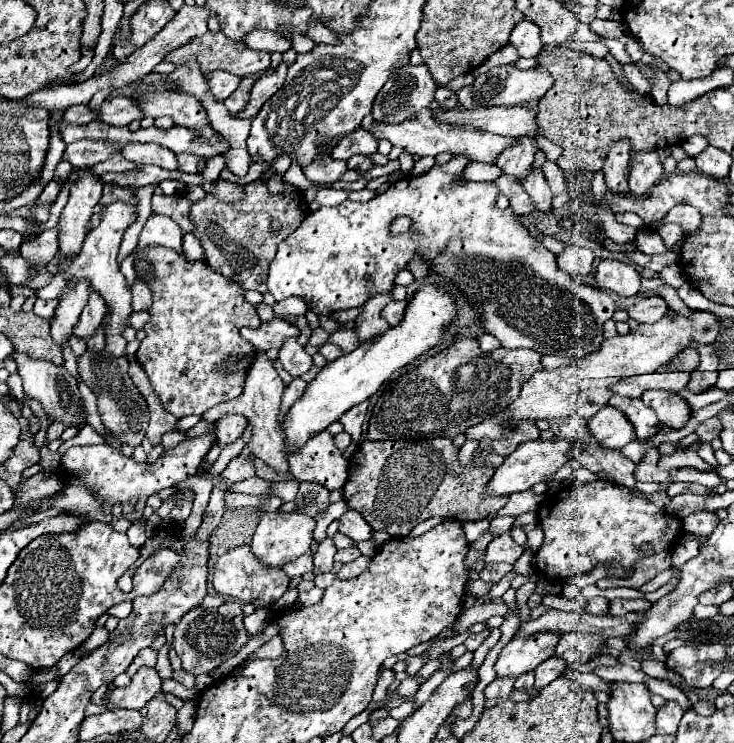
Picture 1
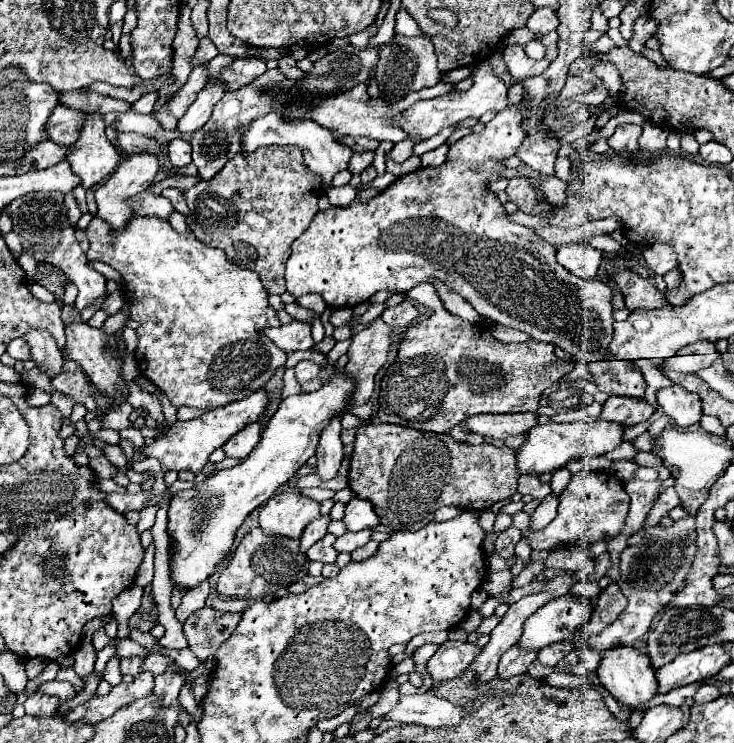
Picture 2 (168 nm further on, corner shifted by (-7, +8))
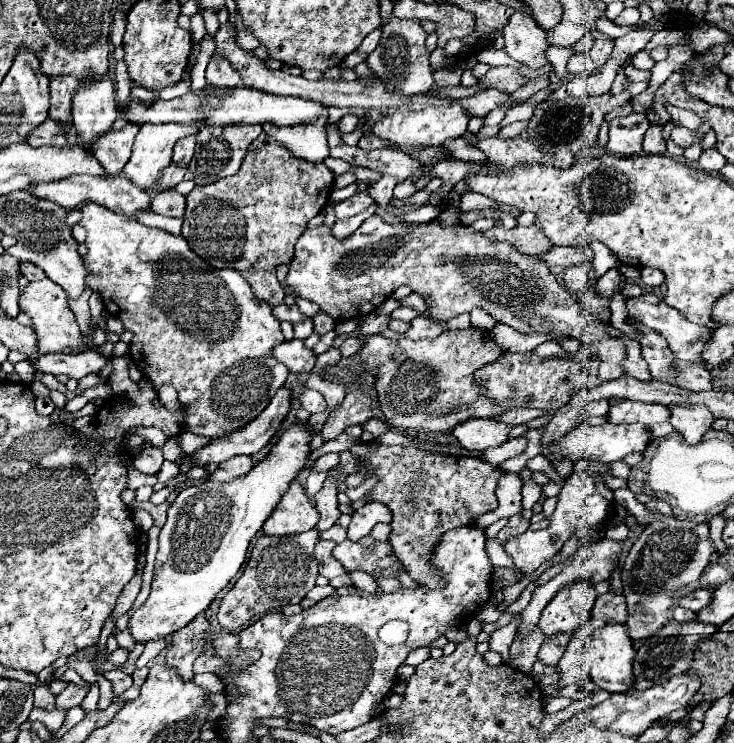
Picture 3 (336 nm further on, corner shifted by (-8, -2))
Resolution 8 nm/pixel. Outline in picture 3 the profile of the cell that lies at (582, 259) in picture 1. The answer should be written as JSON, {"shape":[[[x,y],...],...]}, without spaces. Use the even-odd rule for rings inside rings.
{"shape":[[[591,264],[565,268],[565,272],[563,272],[563,286],[569,292],[583,292],[589,286],[589,276],[591,276]]]}

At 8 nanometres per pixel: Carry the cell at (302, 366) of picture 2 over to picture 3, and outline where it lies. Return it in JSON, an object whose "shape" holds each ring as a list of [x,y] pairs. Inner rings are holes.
{"shape":[[[305,388],[303,394],[301,394],[301,406],[303,406],[309,414],[319,414],[319,412],[323,412],[323,410],[327,408],[327,402],[325,402],[325,398],[323,398],[319,392]]]}

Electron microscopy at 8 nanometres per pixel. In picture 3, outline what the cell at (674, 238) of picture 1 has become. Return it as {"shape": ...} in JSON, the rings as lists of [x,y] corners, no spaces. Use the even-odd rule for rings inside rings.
{"shape":[[[641,268],[641,280],[643,284],[647,286],[661,286],[665,276],[661,276],[661,270],[655,270],[655,268]]]}

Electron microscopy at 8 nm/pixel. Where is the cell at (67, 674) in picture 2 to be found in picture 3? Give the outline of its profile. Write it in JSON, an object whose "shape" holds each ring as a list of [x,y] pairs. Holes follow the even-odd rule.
{"shape":[[[38,686],[35,688],[33,706],[47,711],[55,709],[55,696],[51,693],[49,686]]]}

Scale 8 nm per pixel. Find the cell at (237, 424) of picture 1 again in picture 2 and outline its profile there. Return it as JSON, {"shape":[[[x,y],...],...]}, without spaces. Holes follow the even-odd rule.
{"shape":[[[250,422],[244,430],[234,434],[224,444],[224,452],[226,456],[232,456],[232,458],[246,458],[254,450],[258,440],[260,440],[260,426],[258,422]]]}

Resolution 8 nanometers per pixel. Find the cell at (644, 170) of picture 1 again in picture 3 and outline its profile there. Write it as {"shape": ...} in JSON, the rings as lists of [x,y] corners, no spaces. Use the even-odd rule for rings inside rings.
{"shape":[[[661,124],[649,126],[649,130],[645,132],[643,150],[645,150],[645,154],[665,154],[665,138],[663,138],[663,126]]]}

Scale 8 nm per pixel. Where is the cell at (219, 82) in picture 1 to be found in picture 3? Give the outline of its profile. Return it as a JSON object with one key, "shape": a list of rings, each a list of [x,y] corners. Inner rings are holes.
{"shape":[[[187,136],[185,140],[177,142],[177,148],[173,148],[173,164],[177,166],[187,166],[193,158],[193,150],[195,150],[195,136]]]}

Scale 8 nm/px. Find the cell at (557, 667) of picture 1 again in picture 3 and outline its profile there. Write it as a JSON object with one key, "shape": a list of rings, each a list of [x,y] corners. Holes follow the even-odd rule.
{"shape":[[[555,634],[545,638],[545,642],[539,648],[539,660],[547,666],[557,666],[565,648],[569,642],[569,634]]]}

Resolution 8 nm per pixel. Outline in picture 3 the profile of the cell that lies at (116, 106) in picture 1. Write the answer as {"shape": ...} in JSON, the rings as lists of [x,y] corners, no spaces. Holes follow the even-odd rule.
{"shape":[[[53,76],[49,78],[51,84],[51,108],[49,108],[49,118],[55,122],[71,118],[71,96],[79,88],[77,78],[73,76]]]}

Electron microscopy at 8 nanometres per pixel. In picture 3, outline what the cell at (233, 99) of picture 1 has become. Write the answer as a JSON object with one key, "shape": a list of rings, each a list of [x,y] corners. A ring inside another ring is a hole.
{"shape":[[[215,52],[209,58],[209,66],[207,66],[207,82],[215,84],[215,86],[239,86],[241,78],[237,76],[237,70],[225,60],[225,56],[221,56],[219,52]]]}

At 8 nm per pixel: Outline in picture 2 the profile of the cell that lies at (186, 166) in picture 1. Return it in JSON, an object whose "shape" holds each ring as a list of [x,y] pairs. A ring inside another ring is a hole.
{"shape":[[[176,140],[176,142],[168,144],[168,158],[170,158],[170,164],[176,166],[176,168],[188,166],[188,164],[192,162],[192,160],[190,160],[190,154],[192,154],[192,146],[190,146],[190,142]]]}

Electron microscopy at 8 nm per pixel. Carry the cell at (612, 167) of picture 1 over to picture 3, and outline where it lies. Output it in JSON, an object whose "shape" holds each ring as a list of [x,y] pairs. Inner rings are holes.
{"shape":[[[629,114],[609,122],[607,150],[617,156],[637,156],[643,150],[643,134],[649,128],[645,114]]]}

